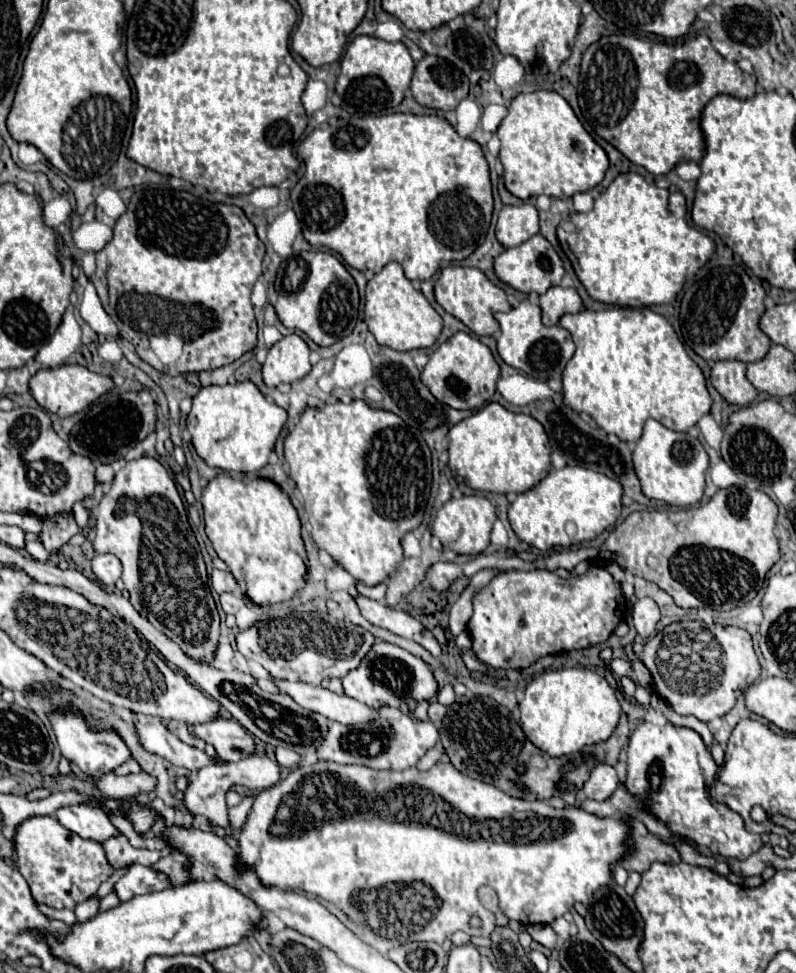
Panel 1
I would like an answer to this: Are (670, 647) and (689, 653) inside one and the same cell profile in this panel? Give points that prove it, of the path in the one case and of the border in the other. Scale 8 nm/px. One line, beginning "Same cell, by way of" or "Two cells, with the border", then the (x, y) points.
Same cell, by way of (680, 648)

